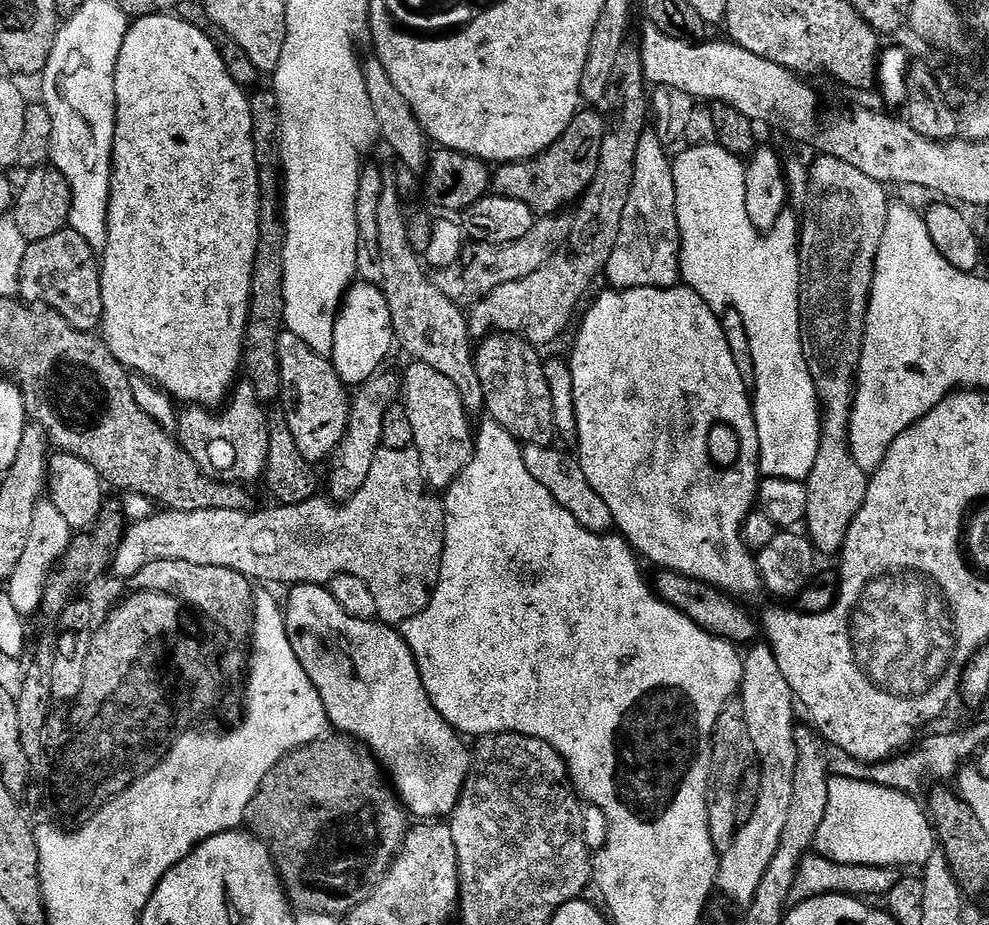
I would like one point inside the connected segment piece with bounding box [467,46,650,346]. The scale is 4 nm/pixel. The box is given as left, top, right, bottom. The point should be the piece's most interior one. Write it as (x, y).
(538, 308)

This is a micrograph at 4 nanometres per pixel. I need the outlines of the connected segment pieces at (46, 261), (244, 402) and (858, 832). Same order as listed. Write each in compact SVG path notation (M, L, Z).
M70 226L58 230L58 234L50 234L50 238L33 240L26 250L26 258L22 258L19 299L26 304L43 304L45 308L53 308L78 330L96 332L104 322L100 266L97 249L92 248L90 242L86 242L86 238L82 238L82 234L78 234Z
M240 382L219 410L188 406L179 413L178 439L181 448L196 459L200 468L211 470L221 482L249 482L259 476L261 479L268 471L269 413L264 412L256 396L259 396L257 389L251 383Z
M833 775L828 785L830 802L826 802L826 818L818 826L814 845L819 855L843 864L907 870L919 869L938 850L936 830L915 795L840 775Z

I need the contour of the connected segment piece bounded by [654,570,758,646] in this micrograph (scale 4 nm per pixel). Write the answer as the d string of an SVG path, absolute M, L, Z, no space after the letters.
M660 570L655 574L657 575L656 580L654 579L656 595L670 606L674 606L674 610L686 614L686 618L690 618L690 622L697 624L700 629L737 646L746 646L755 641L754 636L756 628L758 632L758 624L755 624L737 597L721 591L720 588L712 587L698 578L690 578L677 572Z

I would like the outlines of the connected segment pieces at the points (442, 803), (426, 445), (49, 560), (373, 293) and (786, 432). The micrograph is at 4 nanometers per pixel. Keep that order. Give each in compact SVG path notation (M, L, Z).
M297 584L289 592L292 593L288 604L286 600L283 605L286 634L298 662L302 662L302 670L310 674L310 682L314 682L318 690L322 706L326 706L329 725L337 733L359 742L376 757L390 777L400 803L413 817L420 816L416 818L424 822L440 822L451 817L472 765L472 752L469 745L467 748L463 744L461 733L452 728L430 702L418 662L404 636L393 625L379 619L359 620L346 614L323 584Z
M413 361L412 364L406 374L403 373L402 394L414 431L413 447L418 449L422 458L428 486L434 490L446 490L469 465L475 452L474 426L470 424L472 418L452 379L420 361Z
M41 499L40 505L34 510L34 523L30 526L30 539L26 541L26 551L22 553L18 566L14 566L14 574L6 581L6 591L14 601L18 614L32 618L32 615L35 617L39 613L46 580L66 554L73 535L73 528L66 522L66 518L62 518L58 506L54 506L51 499Z
M356 282L344 293L344 303L336 315L334 346L330 357L345 384L359 386L385 367L384 359L394 348L392 314L388 298L379 284Z
M717 143L701 148L685 147L683 151L680 157L672 160L680 227L681 281L693 288L710 307L742 314L742 322L746 322L750 354L754 354L752 409L758 422L761 477L807 481L820 449L822 405L816 395L816 383L808 369L804 340L800 336L800 229L797 213L795 216L792 210L784 211L772 229L761 234L746 214L745 161Z

